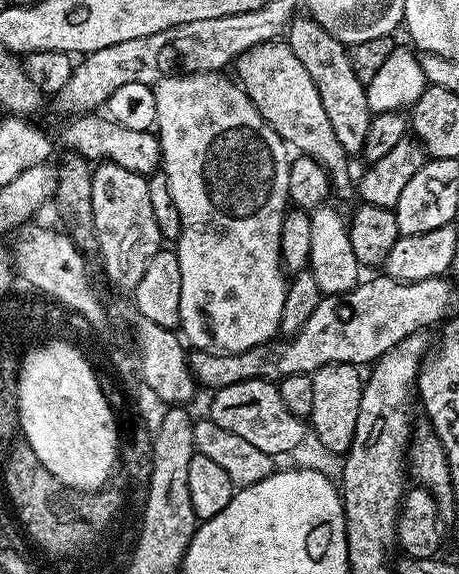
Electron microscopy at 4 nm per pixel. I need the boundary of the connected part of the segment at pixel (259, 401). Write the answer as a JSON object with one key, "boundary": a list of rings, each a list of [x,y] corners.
{"boundary":[[[250,378],[237,384],[220,386],[212,394],[215,395],[211,398],[210,421],[217,423],[221,428],[225,428],[225,432],[234,432],[237,436],[241,436],[241,440],[249,440],[249,444],[261,448],[261,452],[272,456],[287,454],[290,450],[295,450],[302,444],[303,437],[306,434],[308,437],[309,430],[304,419],[293,416],[288,402],[286,403],[283,400],[285,398],[284,393],[274,381],[266,378]]]}

